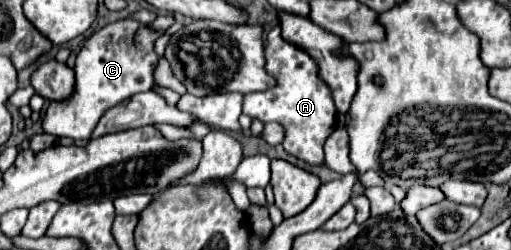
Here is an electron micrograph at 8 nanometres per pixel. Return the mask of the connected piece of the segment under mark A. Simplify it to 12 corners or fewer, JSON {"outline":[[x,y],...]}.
{"outline":[[266,36],[276,86],[244,94],[242,112],[284,128],[284,150],[324,164],[336,128],[316,62]]}

